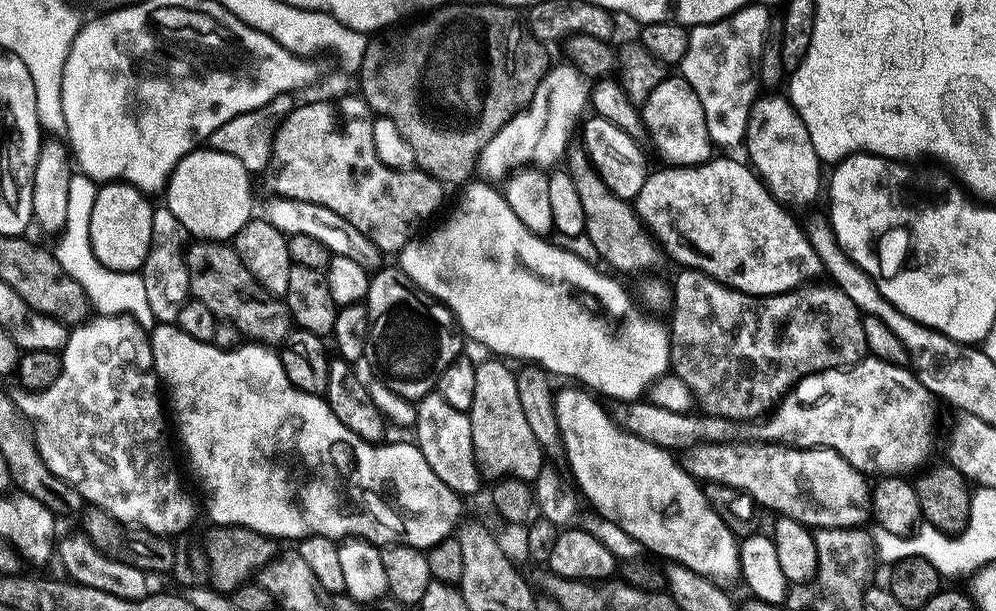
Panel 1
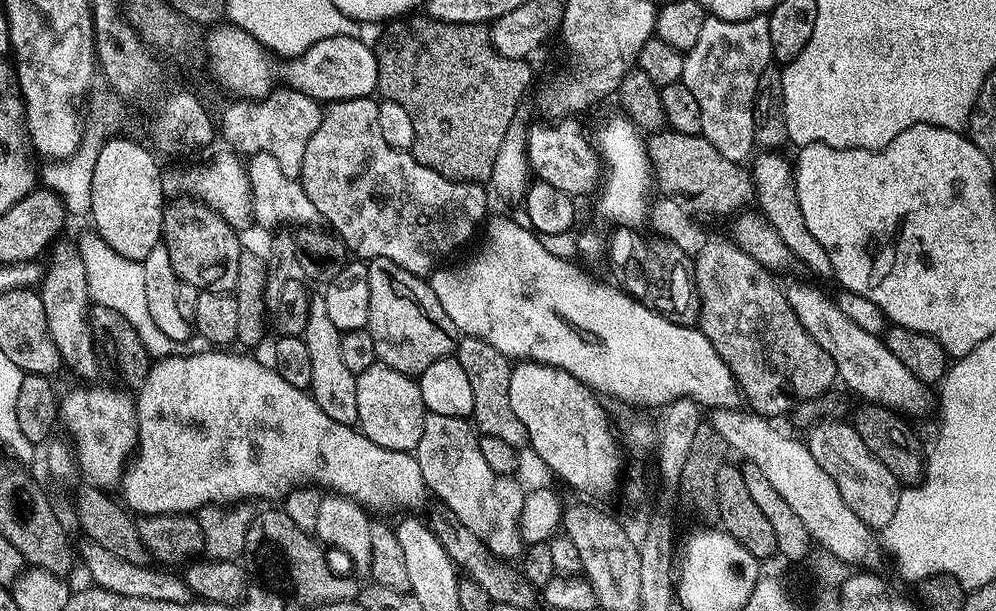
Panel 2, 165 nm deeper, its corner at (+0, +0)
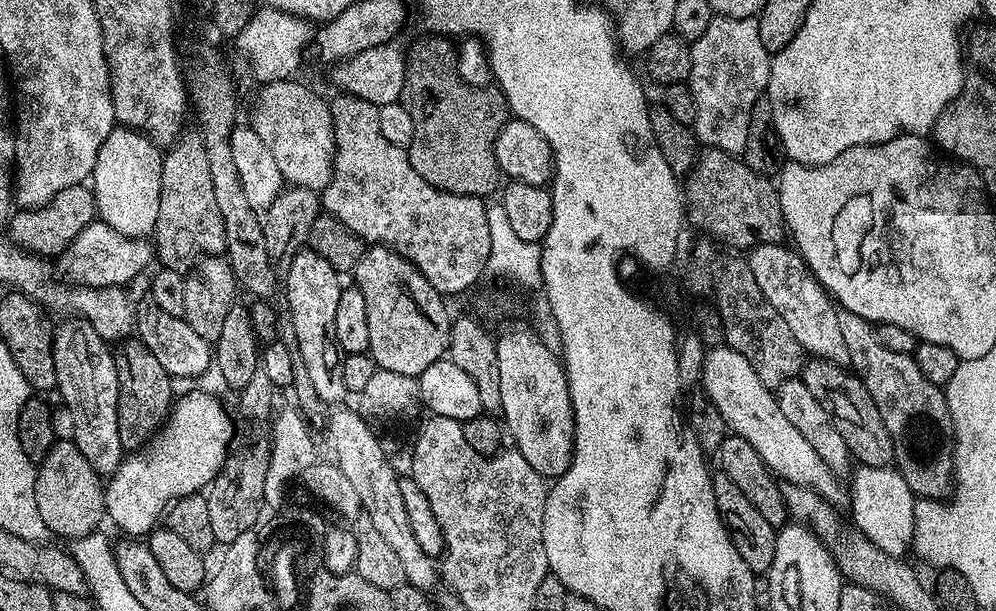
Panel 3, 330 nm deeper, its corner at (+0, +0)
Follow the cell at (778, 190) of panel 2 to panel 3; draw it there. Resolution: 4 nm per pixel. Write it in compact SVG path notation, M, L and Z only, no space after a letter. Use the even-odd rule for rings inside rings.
M838 311L838 327L846 342L851 371L870 390L886 430L890 430L894 442L894 467L916 498L934 500L944 498L953 491L956 470L956 431L944 388L930 382L922 370L918 370L915 355L898 354L882 346L876 328L858 314Z

